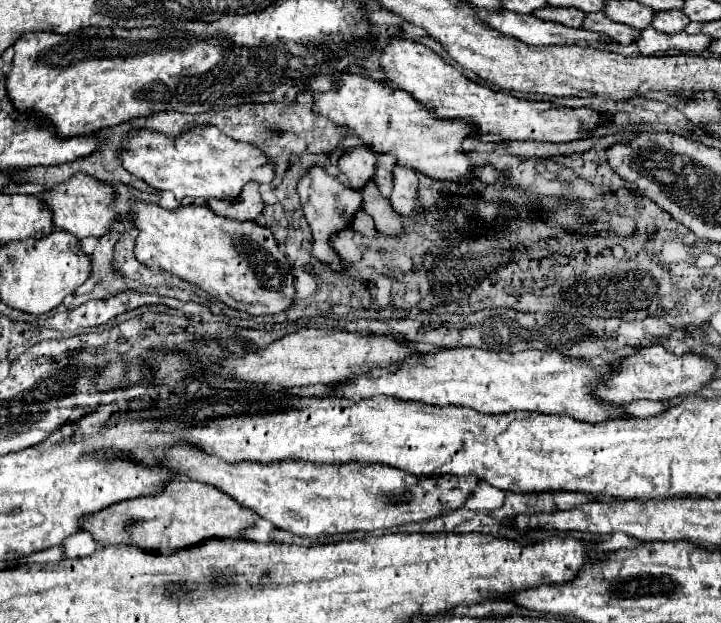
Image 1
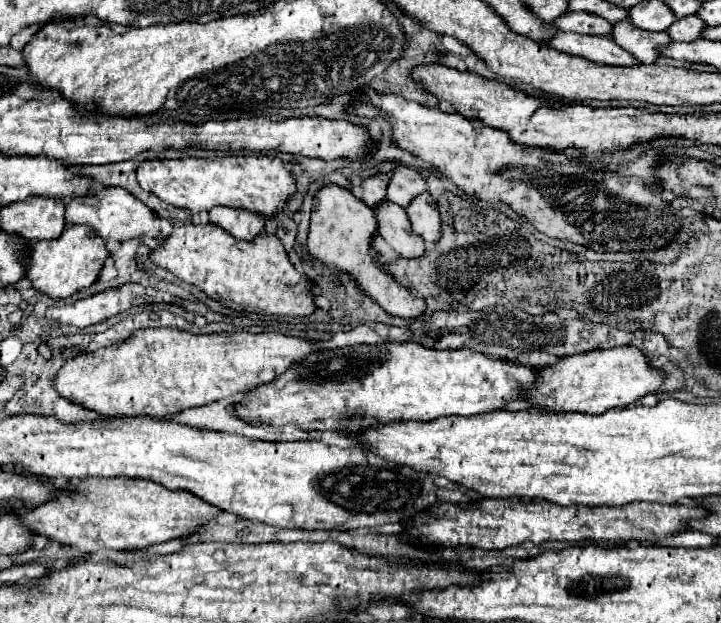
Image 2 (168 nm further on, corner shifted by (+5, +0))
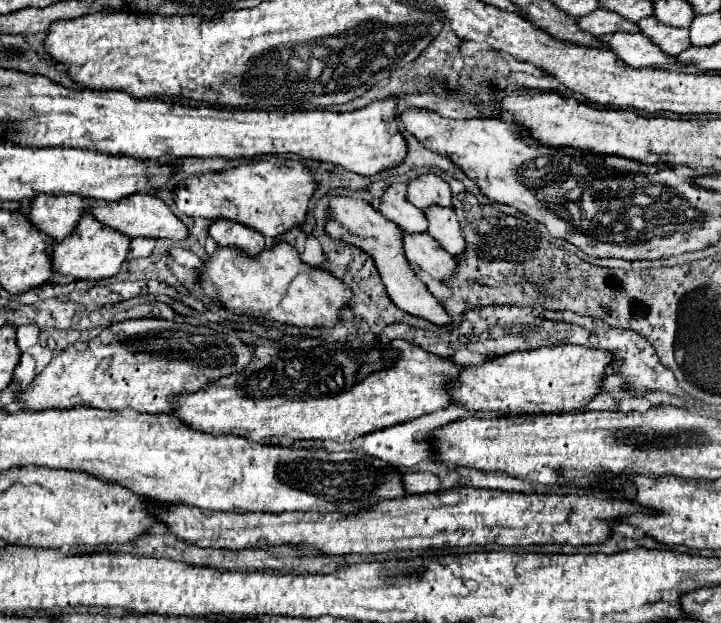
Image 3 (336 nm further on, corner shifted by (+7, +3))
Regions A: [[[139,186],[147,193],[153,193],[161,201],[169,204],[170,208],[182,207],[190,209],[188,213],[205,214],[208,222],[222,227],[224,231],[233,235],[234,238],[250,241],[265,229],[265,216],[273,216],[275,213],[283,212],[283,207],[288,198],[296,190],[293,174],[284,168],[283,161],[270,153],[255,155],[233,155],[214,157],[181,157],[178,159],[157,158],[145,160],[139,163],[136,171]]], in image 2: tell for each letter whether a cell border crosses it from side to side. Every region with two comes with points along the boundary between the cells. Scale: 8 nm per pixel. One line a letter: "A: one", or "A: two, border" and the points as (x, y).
A: two, border (204, 213), (213, 206), (222, 205), (241, 209), (246, 208), (264, 216)

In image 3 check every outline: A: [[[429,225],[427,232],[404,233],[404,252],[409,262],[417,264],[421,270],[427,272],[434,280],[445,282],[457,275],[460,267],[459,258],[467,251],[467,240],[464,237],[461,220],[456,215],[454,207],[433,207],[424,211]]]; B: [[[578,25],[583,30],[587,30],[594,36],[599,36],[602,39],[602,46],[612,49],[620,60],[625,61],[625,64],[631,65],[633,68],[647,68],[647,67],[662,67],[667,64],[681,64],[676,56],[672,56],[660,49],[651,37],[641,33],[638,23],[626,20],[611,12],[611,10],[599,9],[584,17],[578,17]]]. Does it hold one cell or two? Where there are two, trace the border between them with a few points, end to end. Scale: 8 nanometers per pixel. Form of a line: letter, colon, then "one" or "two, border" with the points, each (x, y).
A: two, border (426, 232), (442, 246), (458, 259)
B: two, border (640, 33), (618, 31), (601, 37)

